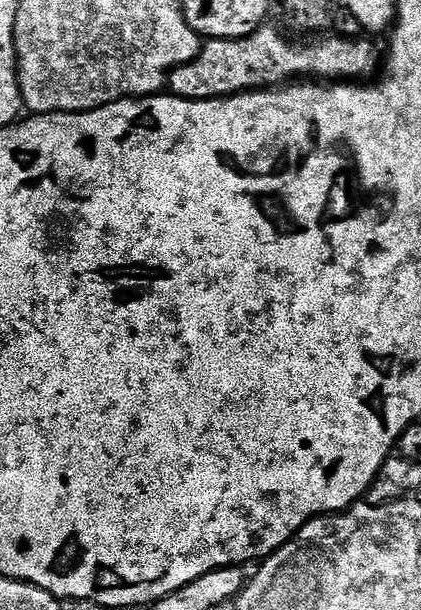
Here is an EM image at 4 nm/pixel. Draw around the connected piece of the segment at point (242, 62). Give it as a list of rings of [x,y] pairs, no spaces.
[[[264,24],[248,38],[204,41],[193,62],[171,71],[169,90],[174,97],[193,98],[200,102],[206,98],[230,98],[232,94],[248,90],[278,88],[296,76],[314,76],[319,80],[367,80],[381,70],[381,50],[367,41],[366,37],[338,36],[292,40],[278,25]]]

